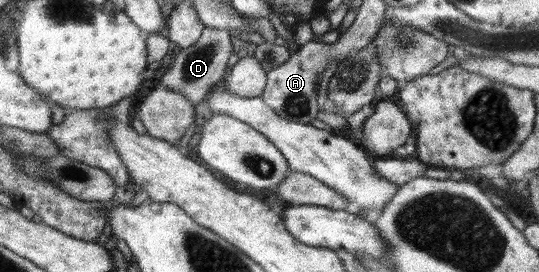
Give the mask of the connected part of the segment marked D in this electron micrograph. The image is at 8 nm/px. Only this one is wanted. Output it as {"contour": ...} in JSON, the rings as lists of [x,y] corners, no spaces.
{"contour":[[[204,27],[199,41],[188,48],[184,48],[181,53],[175,57],[174,64],[167,68],[160,80],[160,85],[166,89],[184,95],[188,101],[195,106],[204,101],[204,98],[210,92],[210,89],[220,82],[226,76],[228,69],[228,60],[233,52],[231,35],[227,30],[216,30]]]}

